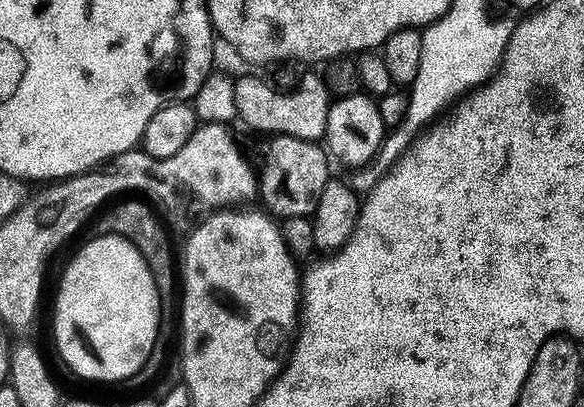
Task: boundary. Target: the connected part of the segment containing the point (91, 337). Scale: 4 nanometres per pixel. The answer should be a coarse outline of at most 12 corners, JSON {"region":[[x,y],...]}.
{"region":[[126,237],[66,267],[53,337],[66,367],[113,385],[158,348],[163,298]]}

